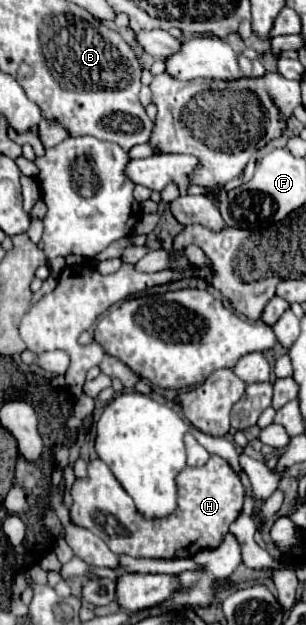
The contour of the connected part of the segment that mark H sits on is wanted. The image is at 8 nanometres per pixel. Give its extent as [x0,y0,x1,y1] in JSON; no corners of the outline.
[70,455,244,559]

